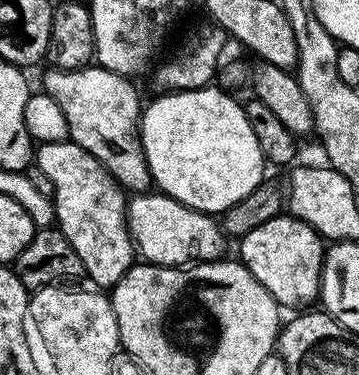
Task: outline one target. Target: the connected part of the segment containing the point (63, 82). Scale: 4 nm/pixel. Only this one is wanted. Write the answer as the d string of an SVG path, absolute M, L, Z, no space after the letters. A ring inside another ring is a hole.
M100 65L80 67L74 71L49 69L42 77L44 94L50 95L67 117L69 139L78 143L91 157L108 169L122 188L133 193L150 190L151 176L145 151L139 138L139 120L143 103L137 100L132 78L108 71ZM130 187L130 188L129 188Z

